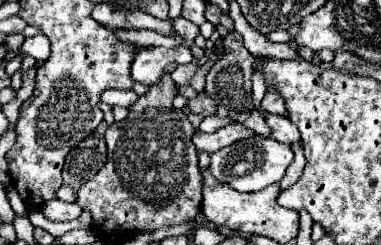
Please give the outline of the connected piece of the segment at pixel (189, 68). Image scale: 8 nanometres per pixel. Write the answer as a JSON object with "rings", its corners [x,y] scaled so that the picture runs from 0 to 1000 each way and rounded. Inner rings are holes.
{"rings":[[[488,261],[488,269],[467,269],[457,294],[451,294],[451,327],[462,343],[493,343],[493,327],[509,310],[509,294],[520,286],[514,261]]]}

